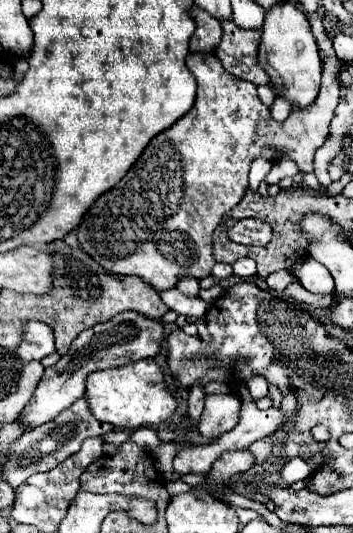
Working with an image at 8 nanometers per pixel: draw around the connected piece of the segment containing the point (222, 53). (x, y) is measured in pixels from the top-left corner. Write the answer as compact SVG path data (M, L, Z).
M221 20L221 26L223 36L215 54L223 62L223 68L241 80L253 82L255 86L269 86L271 78L257 60L259 42L239 42L239 32L243 30L239 30L237 26L229 26L229 20Z

